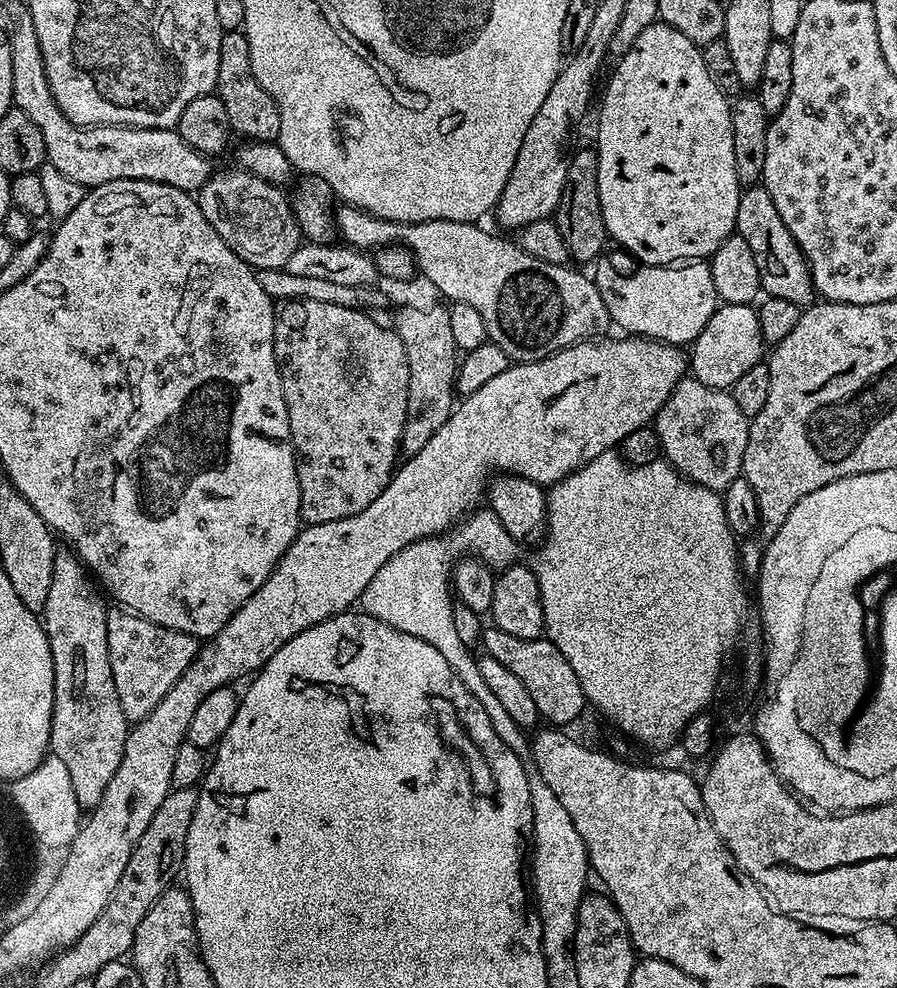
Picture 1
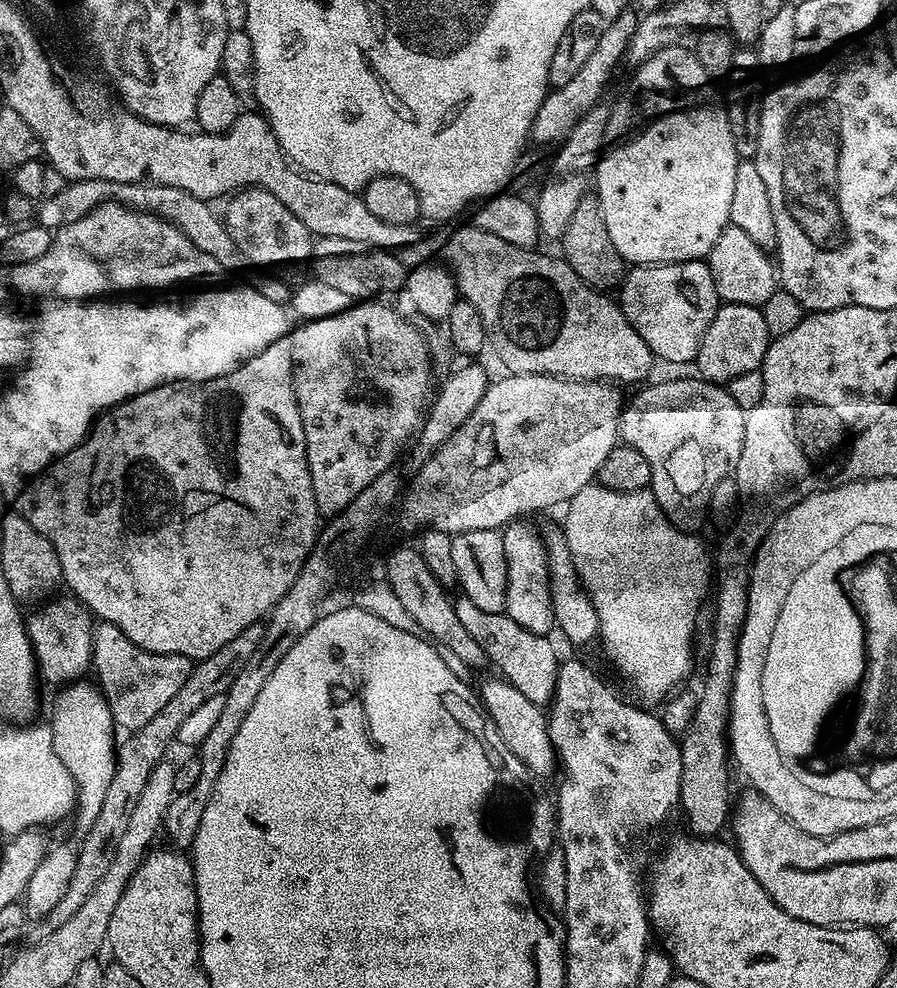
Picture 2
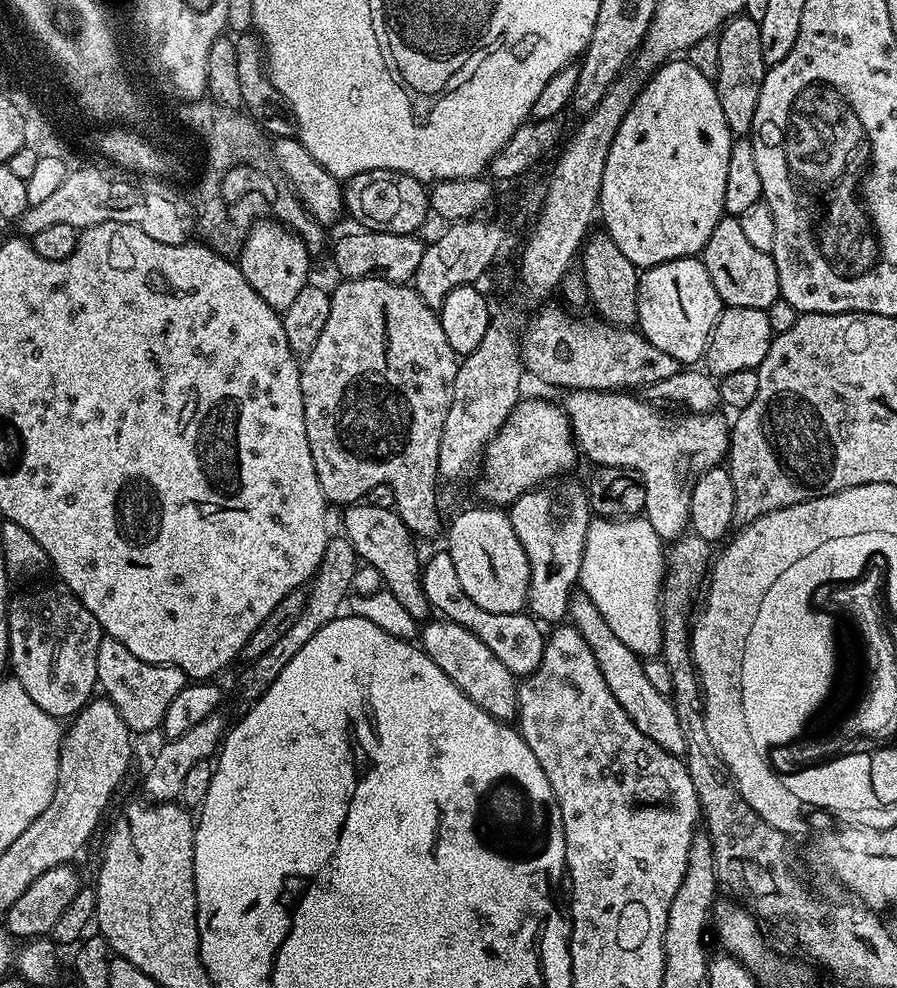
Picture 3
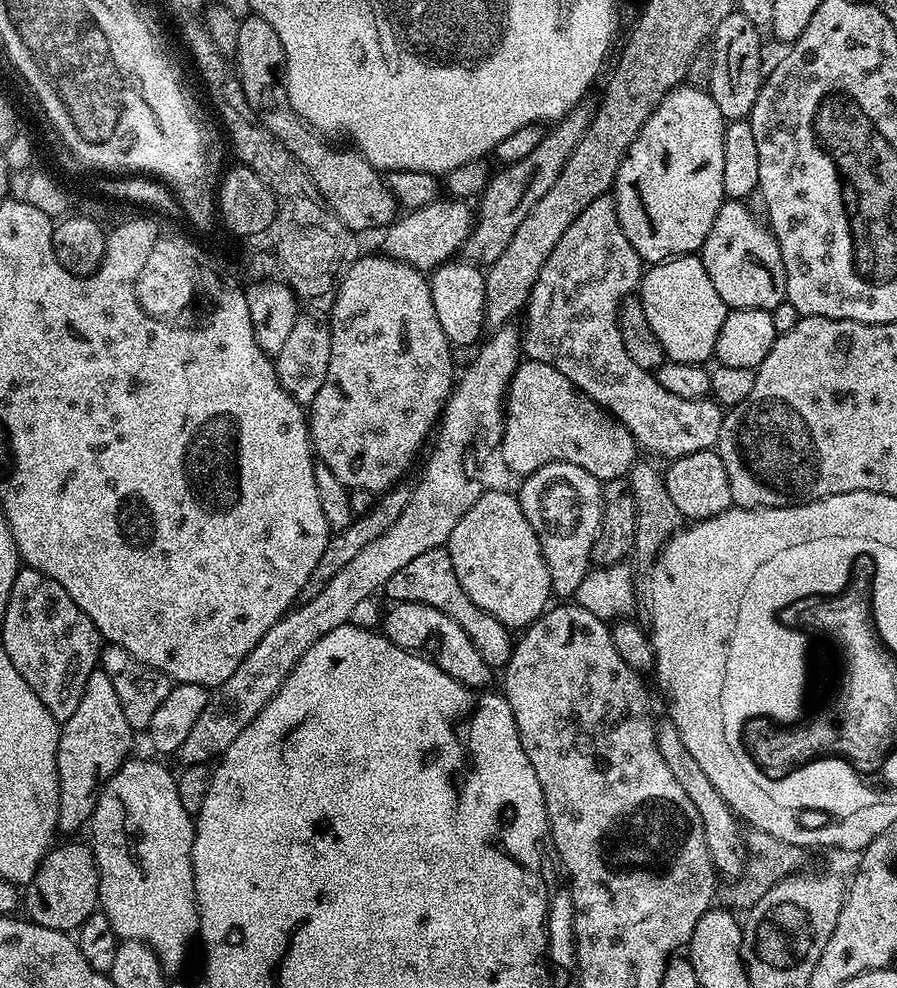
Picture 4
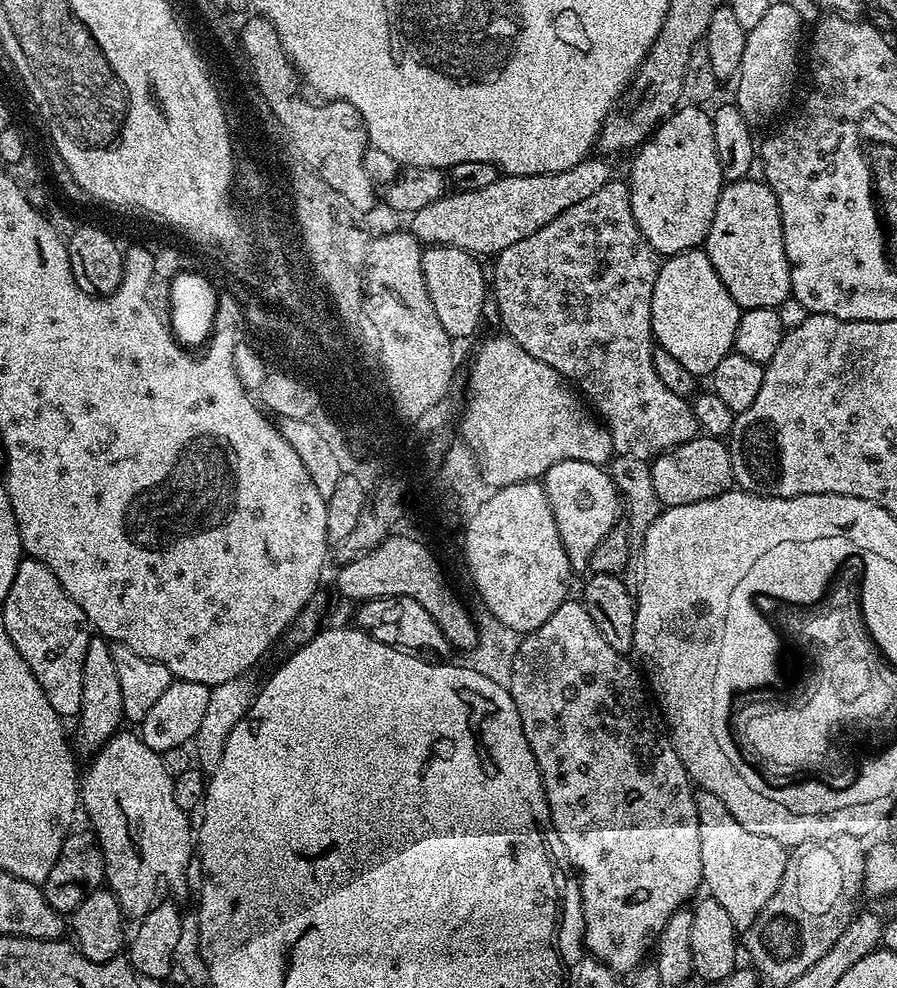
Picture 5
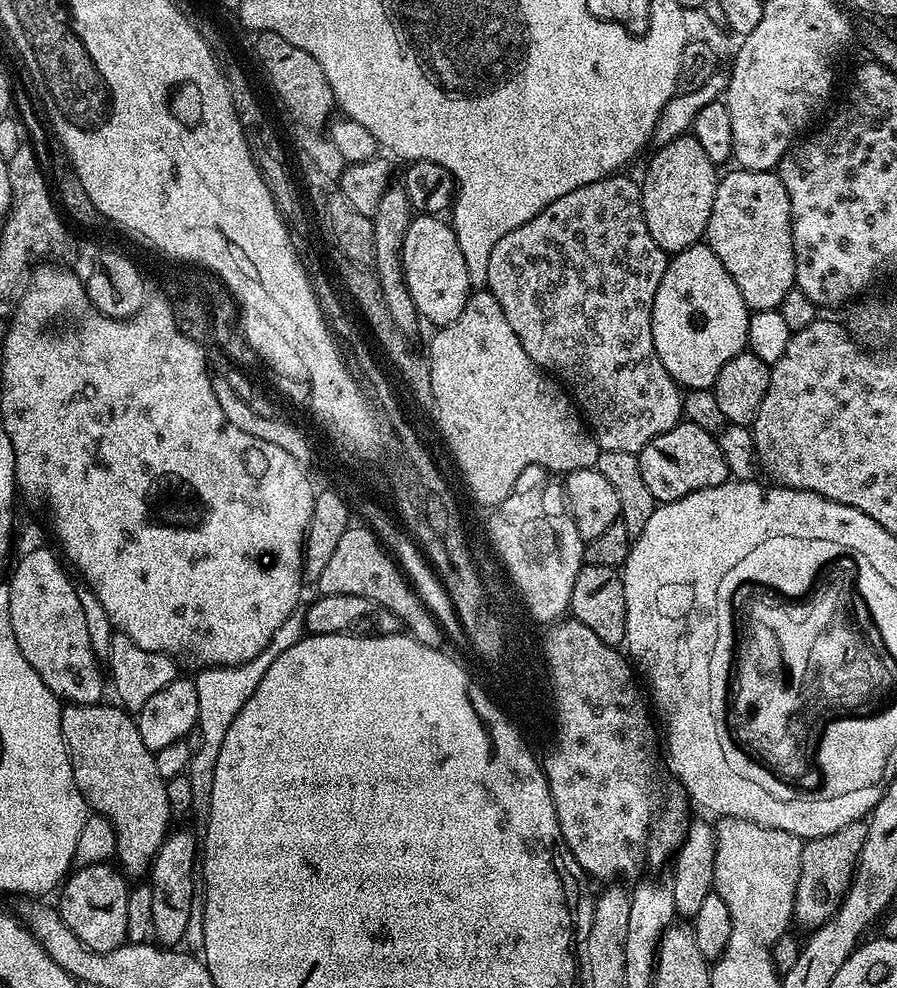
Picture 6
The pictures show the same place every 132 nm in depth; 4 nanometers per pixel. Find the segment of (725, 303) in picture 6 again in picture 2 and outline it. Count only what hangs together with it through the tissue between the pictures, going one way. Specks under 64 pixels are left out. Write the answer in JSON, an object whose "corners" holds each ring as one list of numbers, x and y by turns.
{"corners":[[704,260,680,264,638,264,629,267,619,285,618,303,630,326,650,346,657,361,691,365,698,354,700,339,722,301,714,290,714,278]]}

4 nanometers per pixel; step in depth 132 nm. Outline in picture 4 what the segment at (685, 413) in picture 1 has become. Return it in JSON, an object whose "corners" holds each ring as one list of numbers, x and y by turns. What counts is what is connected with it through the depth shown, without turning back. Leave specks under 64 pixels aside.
{"corners":[[525,359,517,368,514,378,508,383,508,391,504,401,504,433,500,439,498,456,504,459,504,464,512,472,517,472,517,477,523,478,529,476,531,472,537,472,542,466,552,464,555,460,565,460,574,466,582,466,582,470,586,470,586,474,593,476,595,480,619,480,627,477,632,471,633,464,637,463,636,448,638,449,638,441,630,434,630,430,626,430,626,426,622,426,613,416,600,408,593,402,585,392,575,388,570,382,570,378,566,378,566,374,558,374,558,370,554,370,554,366,550,366,546,362,538,362,537,360]]}

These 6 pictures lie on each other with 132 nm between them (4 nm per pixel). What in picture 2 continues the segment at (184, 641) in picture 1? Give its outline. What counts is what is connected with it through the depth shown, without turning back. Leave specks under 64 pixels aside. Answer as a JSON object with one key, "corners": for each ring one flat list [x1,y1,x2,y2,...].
{"corners":[[102,620,92,629,91,667,94,672,96,668,94,680,110,706,113,725,117,729,124,728,125,733,137,732,139,728,146,726,146,722,150,722,150,718,154,718,154,714,158,714,158,710,162,710,162,706,166,706,166,702,170,702,170,698,174,698,174,694,182,690,182,682,186,682,192,665,193,661,187,660,185,656,158,654,130,642,130,638,126,638,126,634,118,630,114,622]]}

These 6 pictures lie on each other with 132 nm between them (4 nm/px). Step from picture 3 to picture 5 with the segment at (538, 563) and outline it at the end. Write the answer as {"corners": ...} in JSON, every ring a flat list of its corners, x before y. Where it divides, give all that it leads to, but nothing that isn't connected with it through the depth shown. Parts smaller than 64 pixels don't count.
{"corners":[[567,460,550,466,550,470,546,470,542,478,542,483,546,490,546,498,550,502,550,510,554,514,554,522,558,526,558,534,562,538,562,546,566,550,566,558,570,558,573,573,587,573,590,554,594,554,598,542,602,542,602,538,606,538,606,534,610,534,610,530,617,527,619,520,616,519,621,519,622,516,622,497,616,491,615,482,599,464]]}

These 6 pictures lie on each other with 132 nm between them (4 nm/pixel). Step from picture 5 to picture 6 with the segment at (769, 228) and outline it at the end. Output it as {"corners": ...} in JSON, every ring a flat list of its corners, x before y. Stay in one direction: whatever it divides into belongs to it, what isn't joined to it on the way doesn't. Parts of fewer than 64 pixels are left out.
{"corners":[[735,171,729,176,719,177,708,219,706,243,714,250,718,262,726,266,726,274,734,278,734,286,738,286,738,294,742,294,749,309,756,304,768,304,774,309,779,309,780,303,796,282,790,194,786,194,786,186,782,186,780,177,775,171]]}

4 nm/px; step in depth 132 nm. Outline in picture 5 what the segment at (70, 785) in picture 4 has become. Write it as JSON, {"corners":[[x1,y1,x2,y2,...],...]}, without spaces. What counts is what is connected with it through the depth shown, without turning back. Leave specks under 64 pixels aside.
{"corners":[[99,634,93,635,86,646,86,658,82,664,81,708,76,722,76,740,80,743,81,750,88,752,87,754,95,753,111,736,121,731,125,723,122,689,114,667,112,644]]}

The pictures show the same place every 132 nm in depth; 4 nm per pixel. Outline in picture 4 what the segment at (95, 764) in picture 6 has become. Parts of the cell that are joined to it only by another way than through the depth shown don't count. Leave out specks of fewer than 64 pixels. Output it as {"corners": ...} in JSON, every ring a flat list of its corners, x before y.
{"corners":[[135,758,125,760,123,766,105,782,98,802,92,811,91,828,90,843,100,875,100,902,98,908,99,911,106,914,106,918,110,918,110,926,114,926,114,934,120,940,142,940,149,944,158,954,160,964,166,970,182,967,188,960,188,951,191,950,192,943,195,945,198,940,200,911,196,908,196,887,194,886,194,870,192,869,192,847,196,837,196,825,194,818,182,806,182,798,178,798,178,786,176,785,174,772,171,772,168,768,163,768,156,760,135,760]]}

